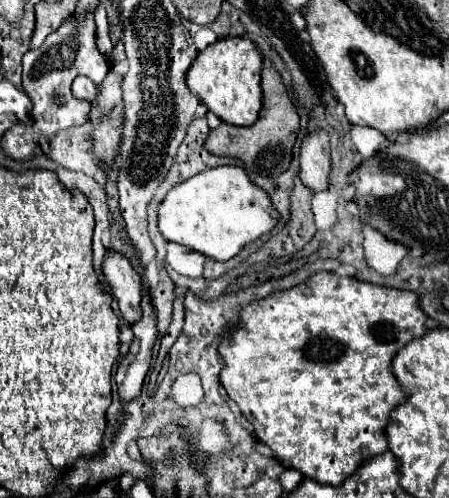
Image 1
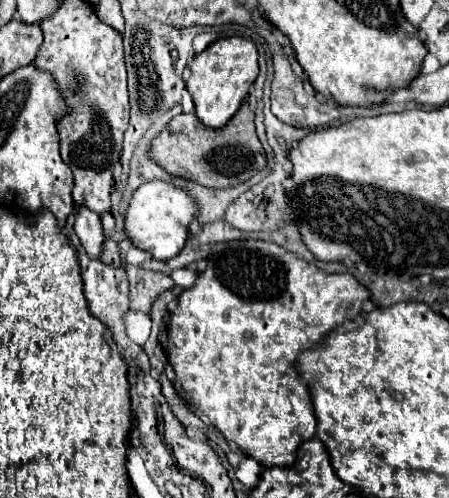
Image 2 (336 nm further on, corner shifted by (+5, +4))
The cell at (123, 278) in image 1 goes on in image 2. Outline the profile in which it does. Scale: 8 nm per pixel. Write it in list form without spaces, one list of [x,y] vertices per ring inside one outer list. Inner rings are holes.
[[[82,206],[78,210],[74,230],[76,230],[76,236],[80,238],[86,254],[90,258],[100,258],[102,252],[104,252],[104,242],[106,242],[100,216],[96,212],[92,212],[92,210]]]

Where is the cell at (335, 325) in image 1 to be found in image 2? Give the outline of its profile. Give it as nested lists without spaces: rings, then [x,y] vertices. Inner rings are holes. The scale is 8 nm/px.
[[[238,240],[238,242],[218,242],[216,246],[212,246],[212,254],[208,256],[208,268],[198,276],[196,284],[188,290],[182,292],[182,296],[178,298],[178,306],[174,310],[174,314],[170,316],[170,326],[168,326],[168,350],[166,350],[166,358],[168,364],[174,368],[176,374],[176,382],[182,388],[184,394],[188,394],[198,412],[208,416],[212,426],[224,434],[224,438],[232,444],[236,444],[246,456],[258,460],[262,466],[272,468],[272,466],[282,466],[288,468],[290,464],[294,464],[296,456],[298,456],[298,448],[302,446],[302,442],[310,440],[316,436],[316,426],[318,420],[314,416],[314,406],[312,406],[312,396],[310,396],[310,388],[308,384],[300,378],[298,370],[296,370],[296,362],[302,356],[304,350],[310,350],[312,346],[320,344],[336,326],[340,326],[344,320],[356,320],[358,316],[364,314],[362,304],[368,302],[370,290],[360,284],[352,274],[326,274],[322,270],[318,270],[314,264],[304,262],[302,258],[294,256],[292,252],[286,252],[284,248],[272,244],[272,242],[264,242],[264,240]]]

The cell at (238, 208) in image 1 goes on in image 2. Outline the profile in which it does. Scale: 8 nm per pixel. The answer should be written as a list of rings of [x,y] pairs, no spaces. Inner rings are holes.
[[[152,180],[142,184],[128,206],[126,212],[126,234],[134,242],[134,246],[150,252],[158,260],[170,260],[174,258],[188,240],[188,228],[190,222],[198,218],[200,204],[194,200],[194,194],[190,190],[178,188],[172,182]]]

